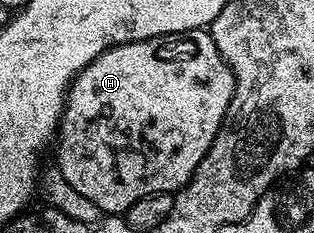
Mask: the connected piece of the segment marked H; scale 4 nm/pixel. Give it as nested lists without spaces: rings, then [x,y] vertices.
[[[211,31],[191,33],[192,48],[184,40],[187,39],[173,39],[172,48],[164,48],[163,36],[114,46],[84,67],[68,89],[54,164],[62,178],[66,178],[78,194],[90,198],[101,213],[124,214],[134,202],[150,198],[150,194],[175,194],[185,188],[222,126],[236,92],[236,75],[222,58]]]

